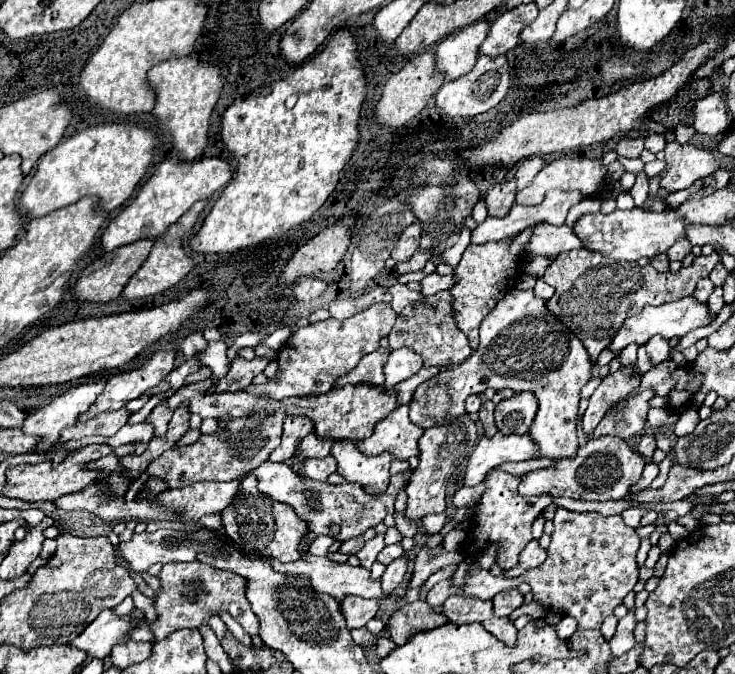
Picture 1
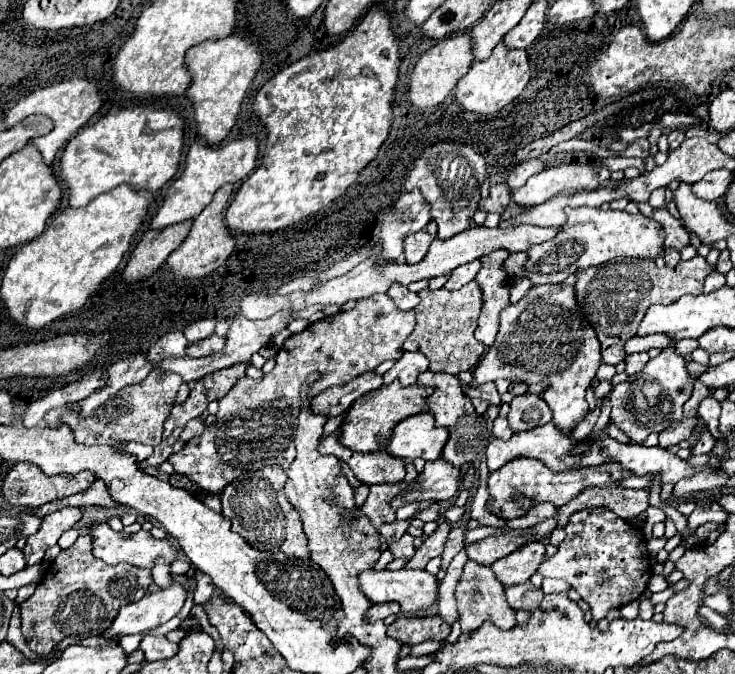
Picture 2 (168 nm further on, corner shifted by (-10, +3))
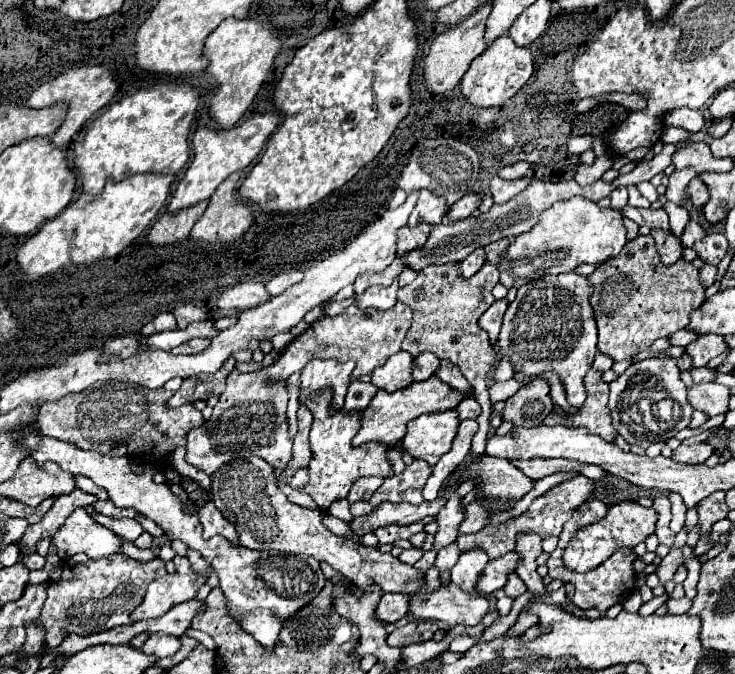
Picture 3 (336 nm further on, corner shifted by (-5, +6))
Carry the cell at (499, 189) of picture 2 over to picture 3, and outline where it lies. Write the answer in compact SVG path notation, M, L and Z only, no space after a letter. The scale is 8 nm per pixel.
M467 193L465 197L461 197L451 209L449 209L449 213L447 213L447 217L449 219L453 219L453 221L459 221L459 219L467 219L477 207L479 207L479 203L481 203L481 199L477 197L477 195L471 195L471 193Z

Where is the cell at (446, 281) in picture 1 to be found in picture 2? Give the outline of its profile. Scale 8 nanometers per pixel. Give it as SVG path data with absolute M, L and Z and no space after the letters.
M474 260L474 262L462 264L460 268L454 268L450 278L448 278L448 282L444 284L444 288L448 288L448 290L462 288L464 284L468 284L468 282L472 282L476 278L478 270L480 270L480 260Z

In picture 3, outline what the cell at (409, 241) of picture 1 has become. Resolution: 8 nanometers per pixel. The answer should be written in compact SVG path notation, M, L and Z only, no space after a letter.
M419 223L415 227L401 227L397 233L397 255L403 257L409 251L417 249L419 245L423 245L427 241L431 233L431 225L429 223Z

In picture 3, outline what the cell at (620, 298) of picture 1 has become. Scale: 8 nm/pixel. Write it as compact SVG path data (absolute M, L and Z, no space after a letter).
M651 235L629 241L617 259L603 263L589 275L595 291L591 307L599 327L601 353L611 355L615 361L629 359L631 355L647 349L655 339L669 337L691 321L691 309L699 309L705 301L705 289L699 281L699 271L685 259L671 267L659 261L655 241Z

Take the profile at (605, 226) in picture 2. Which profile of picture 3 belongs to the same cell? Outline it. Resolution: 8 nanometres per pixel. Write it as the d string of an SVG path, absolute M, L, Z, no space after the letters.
M583 197L559 201L541 213L531 231L515 237L501 253L501 261L497 263L501 273L499 281L511 289L543 275L569 273L583 263L605 263L611 255L619 255L625 243L627 231L617 209L601 209L597 203Z

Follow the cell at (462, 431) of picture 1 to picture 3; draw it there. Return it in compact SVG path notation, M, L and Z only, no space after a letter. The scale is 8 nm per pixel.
M421 353L421 355L417 355L415 361L413 361L411 377L413 377L413 381L418 382L427 380L435 373L437 367L439 367L439 359L437 359L435 355L431 355L431 353Z

